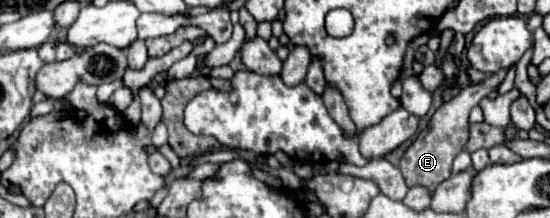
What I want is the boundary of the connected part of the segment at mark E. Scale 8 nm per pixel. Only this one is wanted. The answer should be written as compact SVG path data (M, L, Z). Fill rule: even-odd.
M501 70L497 74L491 74L485 82L481 82L477 86L463 88L457 96L453 96L449 102L443 102L441 108L437 108L437 112L429 120L427 134L425 136L419 134L417 140L405 150L405 154L399 162L399 170L401 170L409 188L411 186L425 186L433 194L435 188L451 176L451 164L469 140L469 112L471 112L471 108L477 106L483 96L489 96L489 92L495 90L503 82L505 74L507 74L507 70Z

